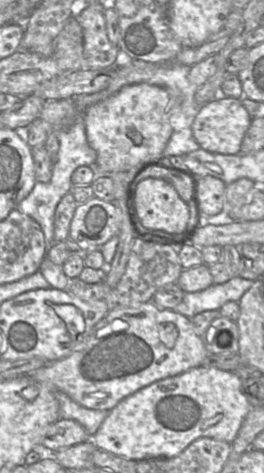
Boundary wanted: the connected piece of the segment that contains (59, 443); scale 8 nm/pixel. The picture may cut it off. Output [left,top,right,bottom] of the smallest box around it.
[41,419,90,451]

